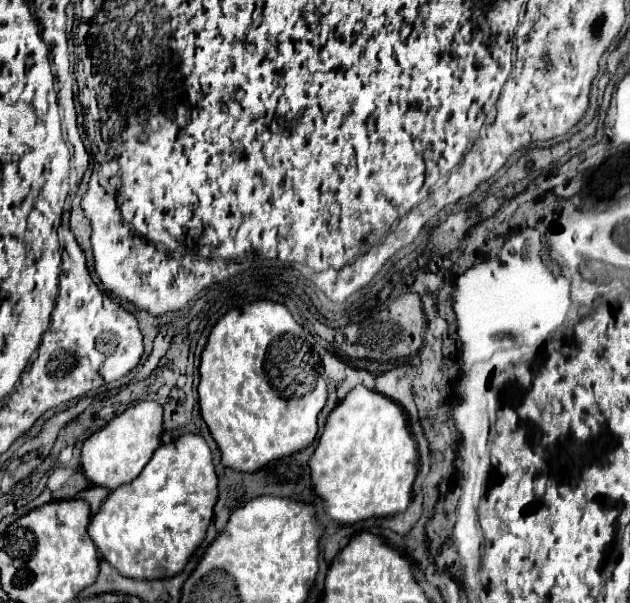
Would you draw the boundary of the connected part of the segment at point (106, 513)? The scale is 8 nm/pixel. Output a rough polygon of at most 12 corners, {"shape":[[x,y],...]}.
{"shape":[[206,440],[156,448],[88,534],[126,578],[170,578],[218,502]]}

